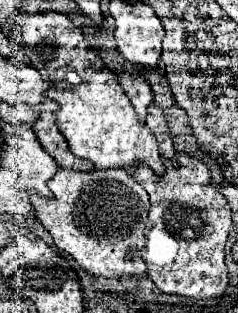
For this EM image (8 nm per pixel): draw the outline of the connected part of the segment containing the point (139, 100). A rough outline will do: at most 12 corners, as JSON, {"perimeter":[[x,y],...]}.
{"perimeter":[[119,75],[139,121],[145,121],[153,101],[151,87],[141,77]]}

